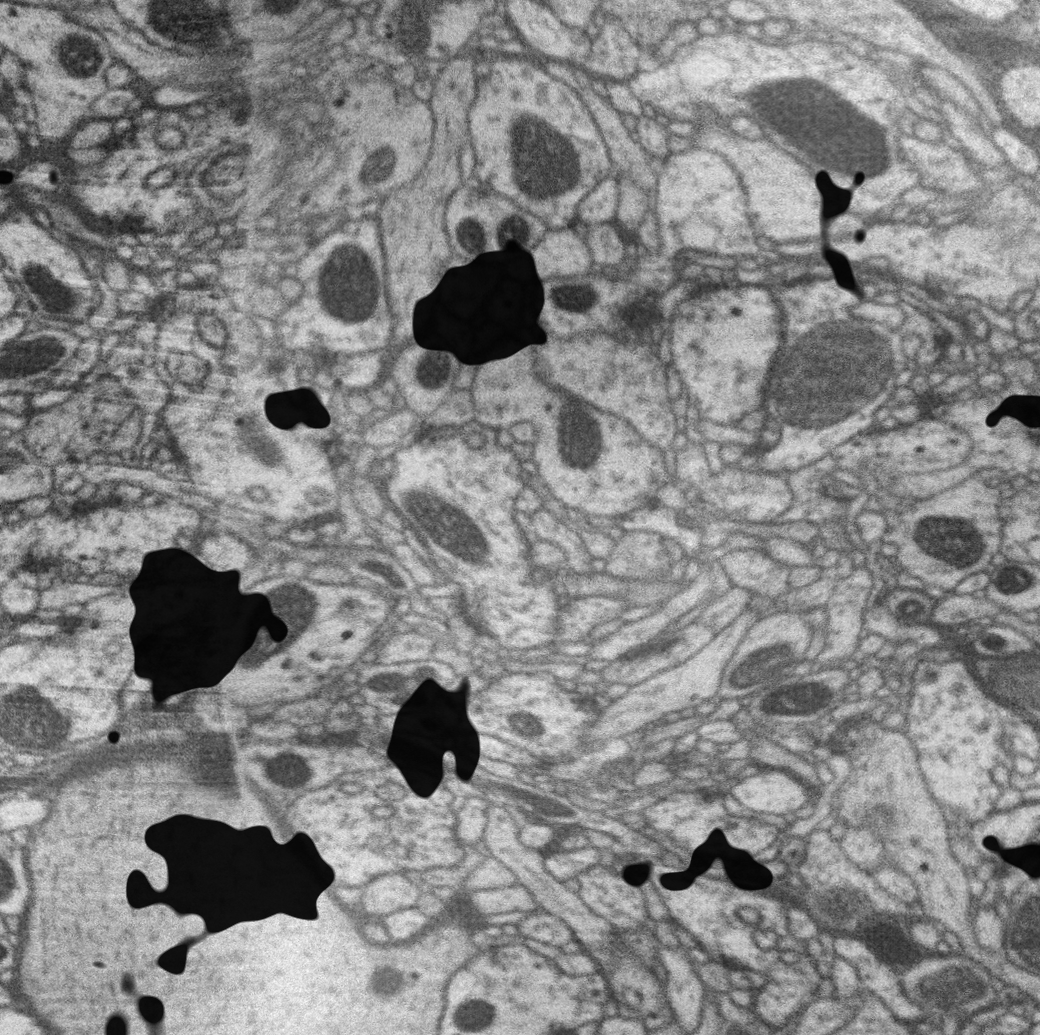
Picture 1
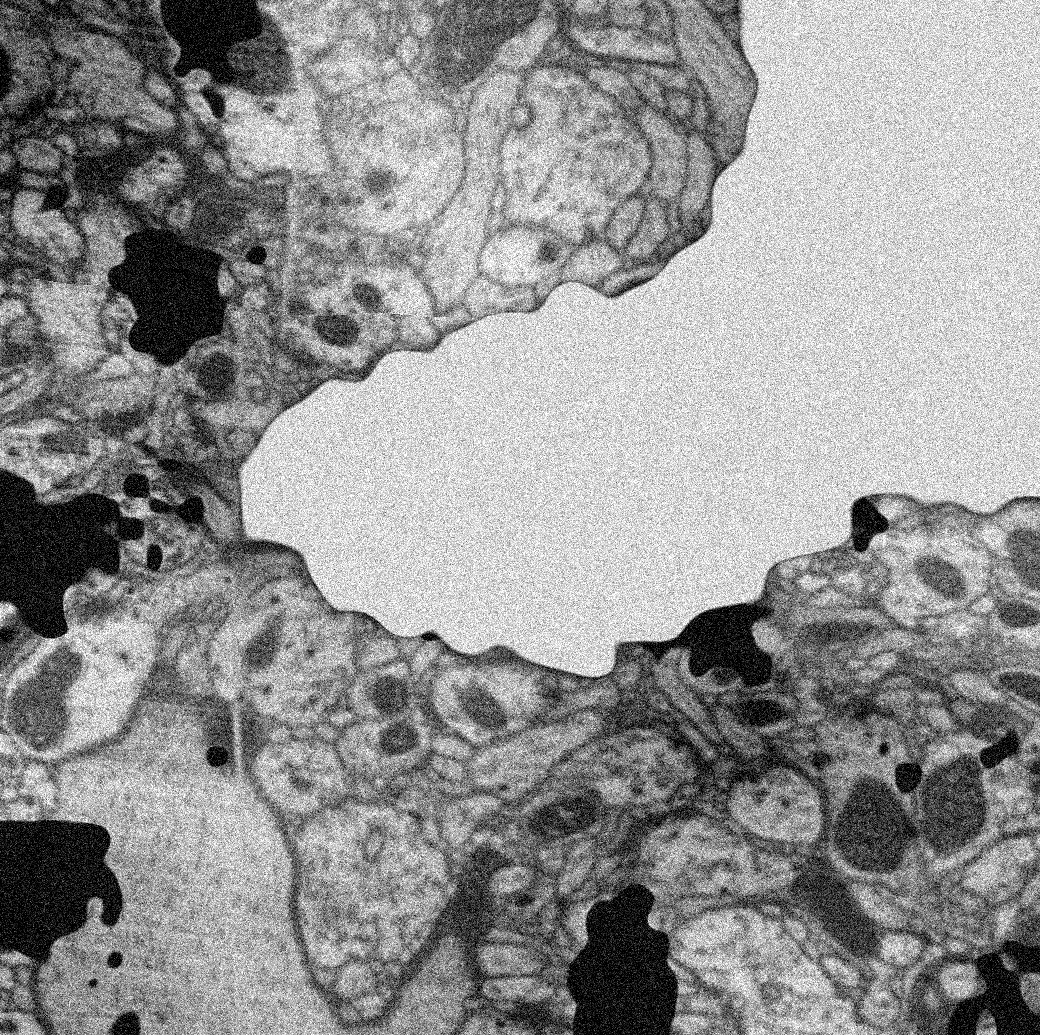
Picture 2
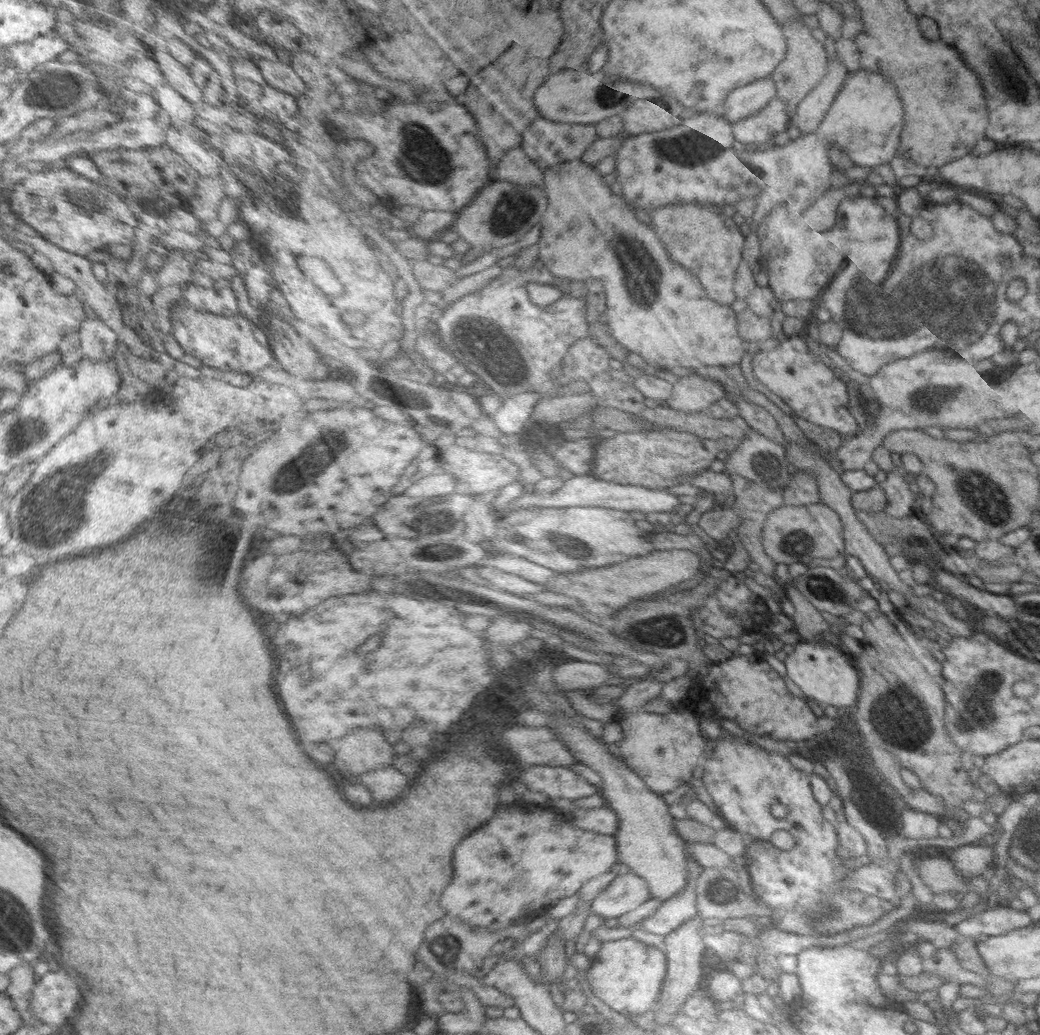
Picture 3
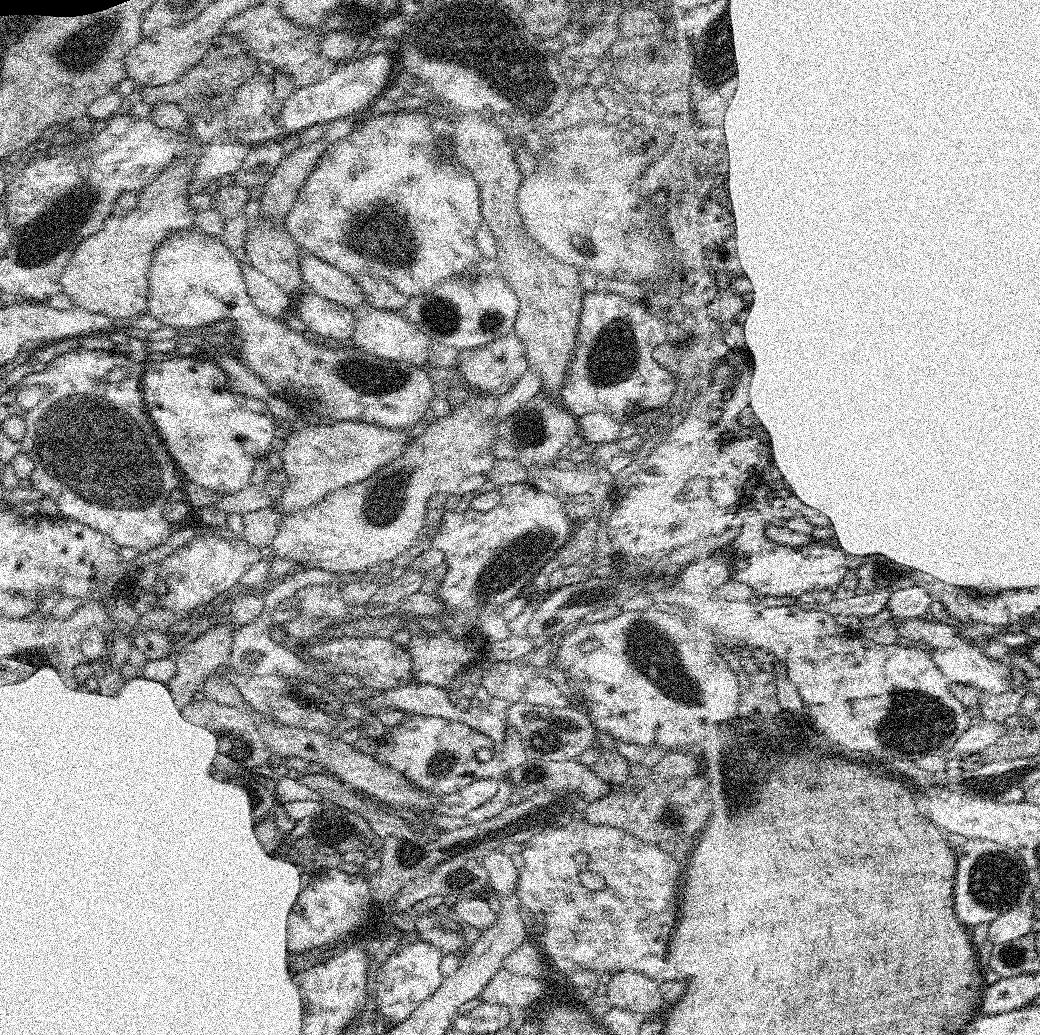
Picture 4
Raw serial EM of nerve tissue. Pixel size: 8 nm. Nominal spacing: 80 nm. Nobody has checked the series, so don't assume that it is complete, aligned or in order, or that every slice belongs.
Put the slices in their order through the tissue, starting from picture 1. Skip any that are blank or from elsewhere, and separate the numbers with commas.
1, 4, 3, 2

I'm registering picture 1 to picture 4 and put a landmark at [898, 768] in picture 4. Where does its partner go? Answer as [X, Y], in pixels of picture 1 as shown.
[52, 762]

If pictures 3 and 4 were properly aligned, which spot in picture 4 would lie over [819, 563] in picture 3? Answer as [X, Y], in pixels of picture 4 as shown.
[241, 774]

